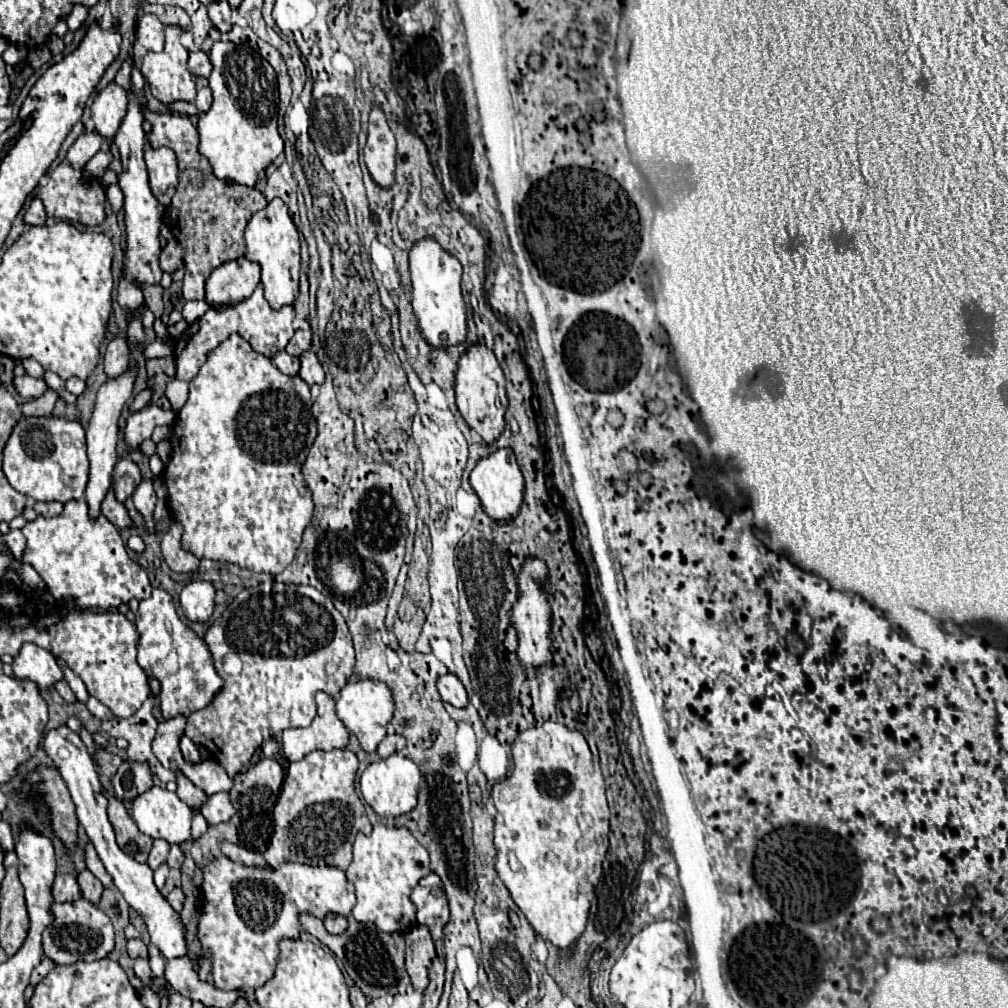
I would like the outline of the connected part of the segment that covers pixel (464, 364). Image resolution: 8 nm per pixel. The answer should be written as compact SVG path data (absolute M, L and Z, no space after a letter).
M477 343L465 349L465 353L457 361L455 371L455 395L457 407L471 429L475 429L485 443L493 443L505 425L505 409L507 409L507 395L505 395L505 377L495 359L495 353L485 345Z

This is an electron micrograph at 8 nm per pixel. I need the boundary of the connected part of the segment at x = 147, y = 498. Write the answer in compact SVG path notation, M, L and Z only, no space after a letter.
M141 479L141 483L137 485L137 489L133 491L133 503L135 507L139 509L139 513L145 517L145 523L147 523L147 529L153 533L155 529L155 521L153 521L153 507L157 503L157 497L155 497L155 491L153 491L153 481L151 479Z

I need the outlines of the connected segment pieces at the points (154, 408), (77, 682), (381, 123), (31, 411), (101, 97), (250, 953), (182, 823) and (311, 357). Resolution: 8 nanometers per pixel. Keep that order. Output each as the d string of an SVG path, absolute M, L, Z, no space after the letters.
M149 403L141 411L135 411L127 419L125 427L125 441L129 447L137 449L145 439L151 437L153 429L157 425L171 425L175 421L175 411L173 409L161 409L155 403Z
M57 657L57 665L61 665L61 669L63 669L63 673L65 673L65 679L67 679L67 683L69 683L69 687L71 687L71 691L73 691L73 695L77 697L77 701L81 701L81 703L85 703L87 699L89 699L89 693L87 693L87 689L85 689L85 685L83 685L83 681L65 665L65 661L61 661L61 657Z
M373 105L369 115L369 135L363 155L375 183L381 187L391 187L395 177L395 137L379 105Z
M49 389L43 397L33 399L23 405L23 417L49 417L57 399L59 395L53 389Z
M109 83L99 95L95 97L91 105L91 119L95 123L95 131L105 137L107 141L113 141L125 113L127 113L127 93L117 83Z
M219 857L205 865L201 891L199 937L203 955L213 959L211 981L223 991L251 991L271 979L279 957L279 941L283 937L297 939L303 933L297 919L299 911L309 911L323 919L327 915L351 915L355 905L353 885L341 869L301 863L283 863L279 869L255 869Z
M153 785L133 799L133 819L141 833L169 843L185 843L191 837L193 813L175 793Z
M305 351L301 357L301 369L299 369L299 377L307 383L307 385L315 385L315 383L323 383L325 373L321 369L321 363L317 361L313 351Z

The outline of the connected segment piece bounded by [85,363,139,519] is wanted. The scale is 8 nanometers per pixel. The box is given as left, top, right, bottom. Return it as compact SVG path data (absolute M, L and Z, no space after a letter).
M129 363L127 371L121 373L119 377L107 379L99 391L97 391L97 399L93 405L93 415L89 419L89 425L85 429L87 433L87 457L91 463L89 469L89 481L87 481L87 489L85 489L85 501L89 505L89 517L97 519L101 515L101 501L105 499L109 487L111 487L111 473L113 467L117 463L117 453L115 453L115 445L117 445L117 421L121 415L123 405L127 403L127 399L133 395L133 385L137 379L137 363Z

